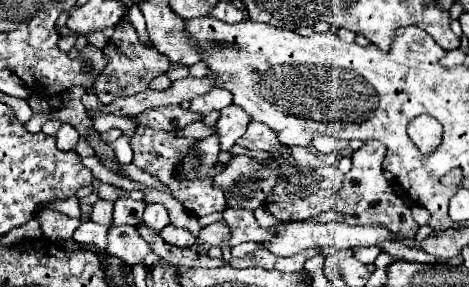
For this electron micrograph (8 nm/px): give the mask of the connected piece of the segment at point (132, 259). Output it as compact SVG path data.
M114 226L108 230L108 252L128 264L142 264L150 254L148 242L132 226Z

